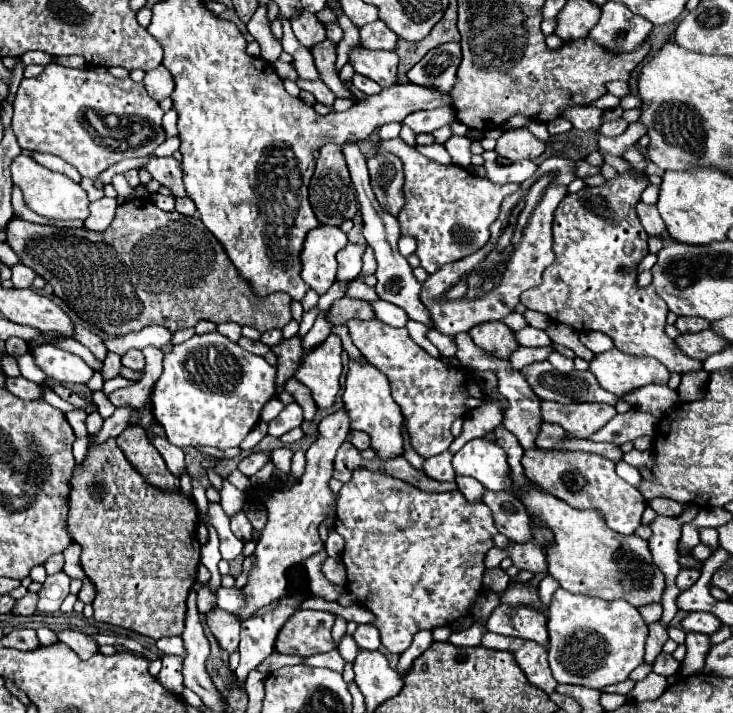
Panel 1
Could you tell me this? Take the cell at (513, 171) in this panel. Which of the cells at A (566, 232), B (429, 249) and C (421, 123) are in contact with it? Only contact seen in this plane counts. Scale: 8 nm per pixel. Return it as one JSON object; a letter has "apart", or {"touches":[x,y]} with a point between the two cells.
{"A":"apart","B":{"touches":[500,183]},"C":"apart"}

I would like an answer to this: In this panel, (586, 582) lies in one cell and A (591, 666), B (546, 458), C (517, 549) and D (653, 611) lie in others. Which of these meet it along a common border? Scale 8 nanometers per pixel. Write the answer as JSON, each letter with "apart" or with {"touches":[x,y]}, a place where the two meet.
{"A":{"touches":[599,597]},"B":{"touches":[581,509]},"C":{"touches":[546,560]},"D":{"touches":[649,603]}}

